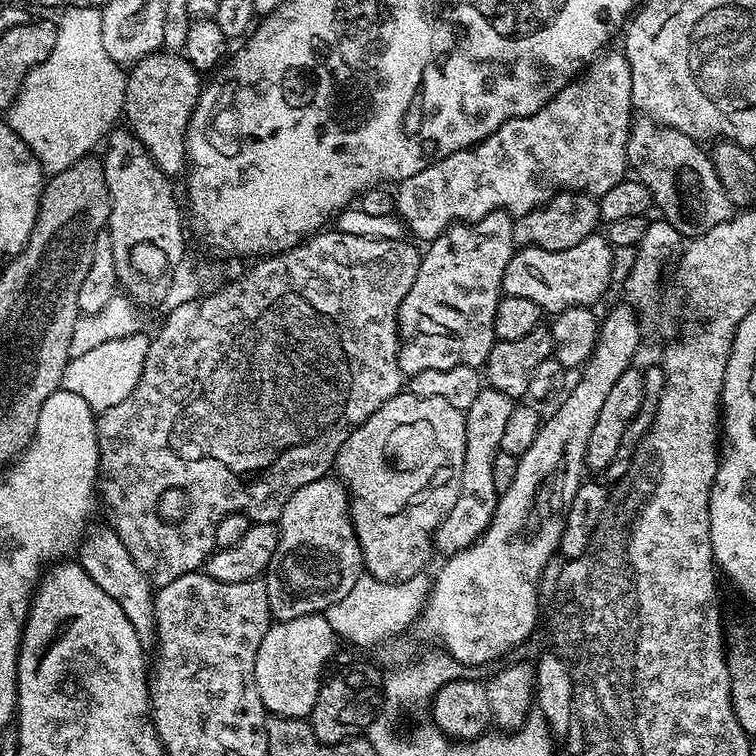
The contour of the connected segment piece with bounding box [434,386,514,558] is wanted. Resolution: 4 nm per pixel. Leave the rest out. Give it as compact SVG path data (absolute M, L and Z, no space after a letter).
M484 386L478 398L474 398L473 404L464 412L466 462L462 470L462 490L458 494L458 502L454 502L454 510L450 510L450 514L446 514L446 518L436 527L434 548L439 555L441 552L441 557L447 558L455 552L466 550L490 526L498 499L494 486L494 458L500 451L506 418L510 418L513 407L513 397L502 394L502 390Z

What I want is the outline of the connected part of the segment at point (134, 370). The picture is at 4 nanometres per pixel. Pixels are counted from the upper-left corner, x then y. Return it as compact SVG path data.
M141 330L126 338L104 342L101 346L88 350L86 354L73 357L63 372L62 386L84 398L93 413L99 414L118 405L133 392L138 378L141 377L151 340L151 337L145 334L146 332Z

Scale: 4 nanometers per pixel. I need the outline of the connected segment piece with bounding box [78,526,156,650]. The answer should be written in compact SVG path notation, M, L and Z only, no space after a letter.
M104 526L94 532L81 540L78 562L86 570L86 574L90 574L90 578L94 578L94 582L98 582L98 586L102 586L102 590L106 590L106 594L110 594L110 598L114 598L114 602L122 606L126 618L130 618L130 626L134 626L134 634L138 634L138 642L142 642L145 650L151 649L156 642L154 585L146 573L138 570L138 562L130 558L130 550L122 546L122 538L118 538L111 527Z

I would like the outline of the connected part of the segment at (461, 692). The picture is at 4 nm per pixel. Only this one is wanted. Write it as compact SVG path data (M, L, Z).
M531 663L512 664L485 680L461 678L444 684L430 701L431 723L457 741L475 740L489 730L515 730L524 725L534 708L536 674Z

